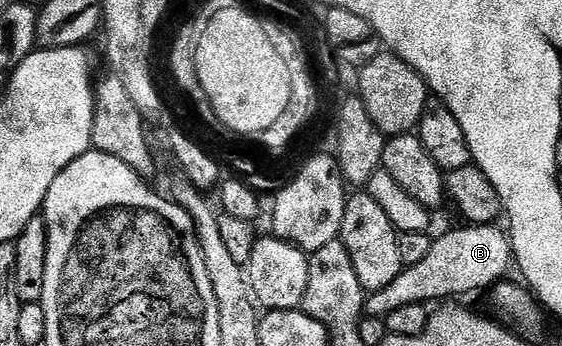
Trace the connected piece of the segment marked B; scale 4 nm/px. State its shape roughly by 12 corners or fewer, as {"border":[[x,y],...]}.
{"border":[[497,225],[437,235],[365,315],[488,292],[514,266]]}

